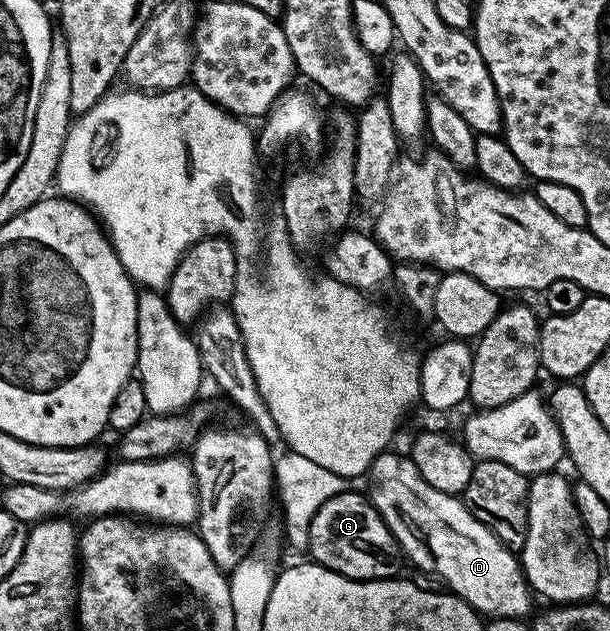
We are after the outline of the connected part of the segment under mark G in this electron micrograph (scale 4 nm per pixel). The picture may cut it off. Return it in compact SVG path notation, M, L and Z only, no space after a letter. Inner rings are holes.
M355 489L330 497L310 521L307 554L347 579L390 579L401 574L402 552L386 521Z

